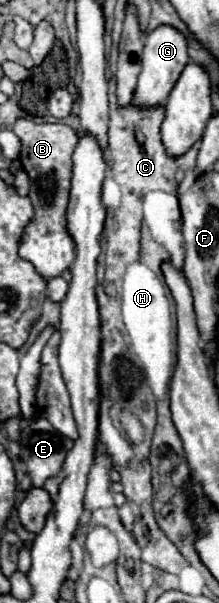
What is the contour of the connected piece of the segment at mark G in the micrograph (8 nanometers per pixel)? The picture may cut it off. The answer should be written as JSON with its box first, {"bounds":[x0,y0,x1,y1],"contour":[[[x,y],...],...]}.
{"bounds":[134,24,190,104],"contour":[[[162,24],[156,30],[146,34],[146,44],[144,44],[144,64],[142,64],[142,72],[138,76],[138,86],[134,90],[134,102],[136,104],[164,104],[172,86],[176,84],[180,72],[184,70],[184,66],[188,64],[190,56],[188,56],[188,40],[186,34],[180,32],[174,26]]]}

